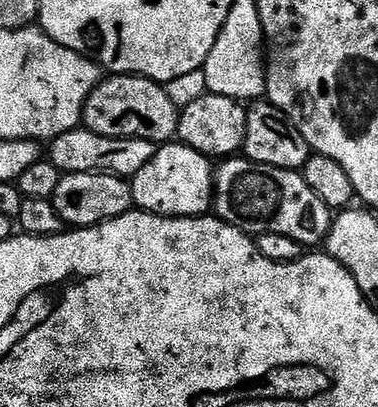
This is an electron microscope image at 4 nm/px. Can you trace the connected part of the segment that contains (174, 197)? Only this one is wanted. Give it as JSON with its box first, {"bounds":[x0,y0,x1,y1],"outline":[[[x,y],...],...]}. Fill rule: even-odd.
{"bounds":[130,140,215,218],"outline":[[[172,140],[160,145],[155,158],[130,179],[132,203],[146,214],[160,214],[163,218],[204,217],[215,200],[215,172],[212,159]]]}

